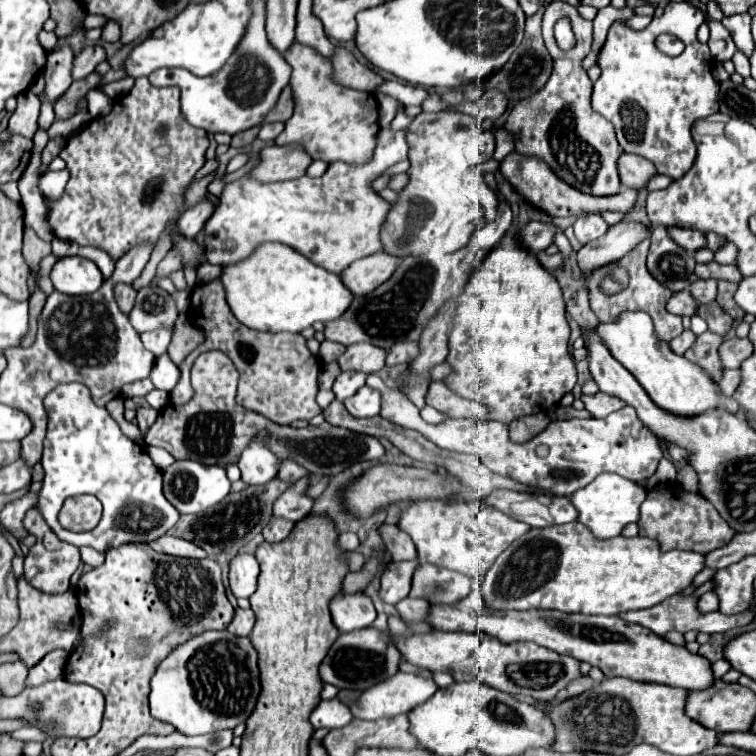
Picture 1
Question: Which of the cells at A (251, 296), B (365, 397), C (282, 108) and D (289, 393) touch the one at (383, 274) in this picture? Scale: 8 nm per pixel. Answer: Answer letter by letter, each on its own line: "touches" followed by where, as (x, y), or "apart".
A: touches (345, 286)
B: apart
C: apart
D: apart

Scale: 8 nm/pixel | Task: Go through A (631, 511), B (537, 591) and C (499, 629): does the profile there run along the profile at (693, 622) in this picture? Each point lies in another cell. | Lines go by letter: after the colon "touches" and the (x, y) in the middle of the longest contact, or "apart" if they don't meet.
A: apart
B: touches (649, 607)
C: touches (639, 625)

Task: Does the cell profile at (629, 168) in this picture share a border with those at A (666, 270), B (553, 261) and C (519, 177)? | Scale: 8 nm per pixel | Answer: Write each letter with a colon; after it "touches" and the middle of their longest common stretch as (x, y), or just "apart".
A: apart
B: apart
C: touches (628, 187)

